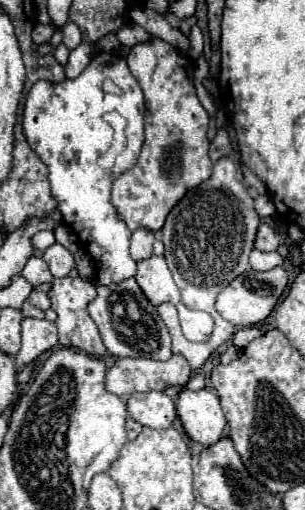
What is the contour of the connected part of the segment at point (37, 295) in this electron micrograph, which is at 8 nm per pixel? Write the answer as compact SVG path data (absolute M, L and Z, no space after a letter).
M33 290L33 292L31 292L31 296L29 296L29 302L31 302L33 306L41 308L41 310L47 310L47 308L51 306L51 302L49 302L49 296L47 296L45 292L37 292L37 290Z

